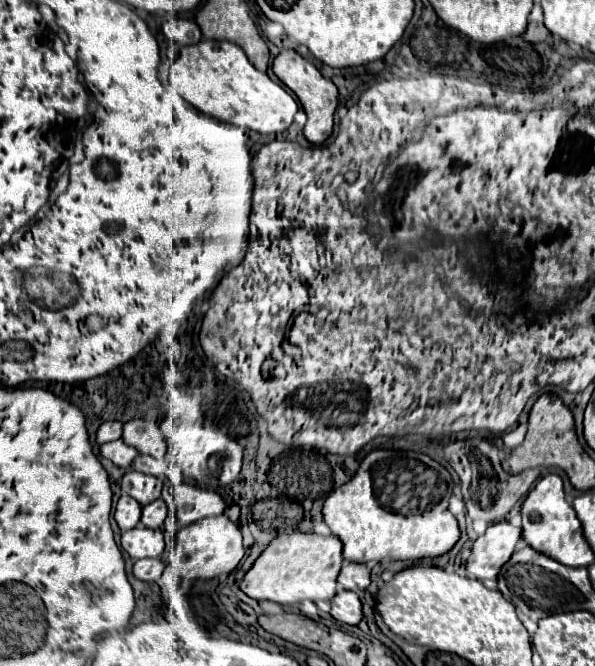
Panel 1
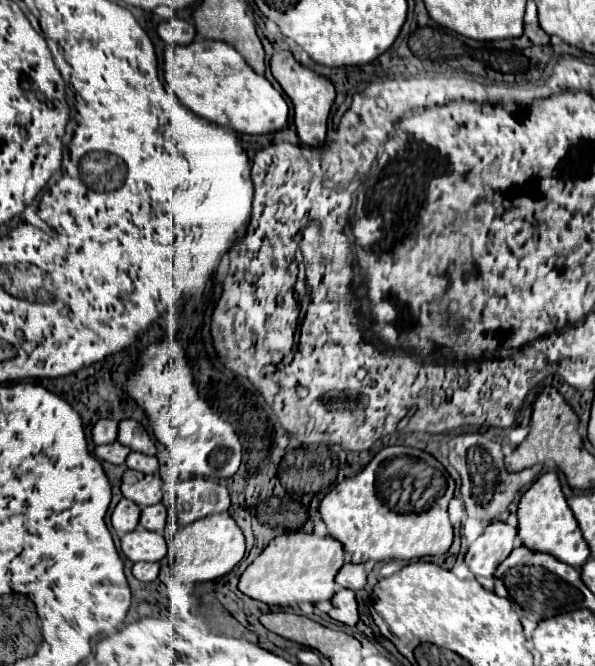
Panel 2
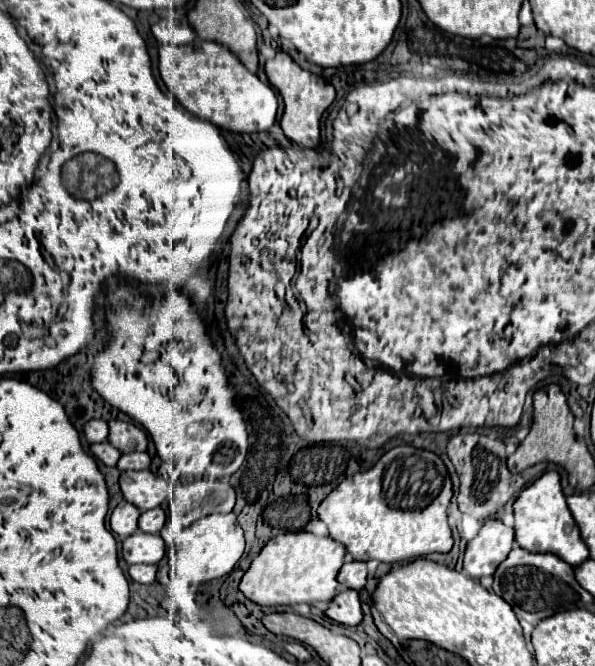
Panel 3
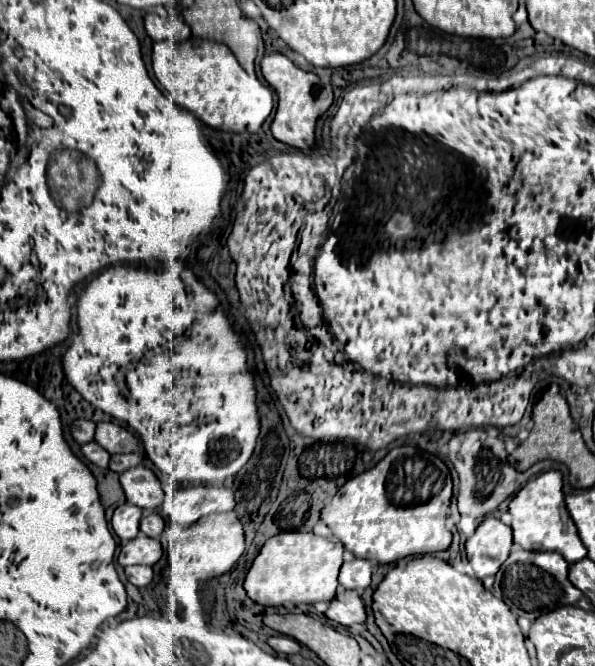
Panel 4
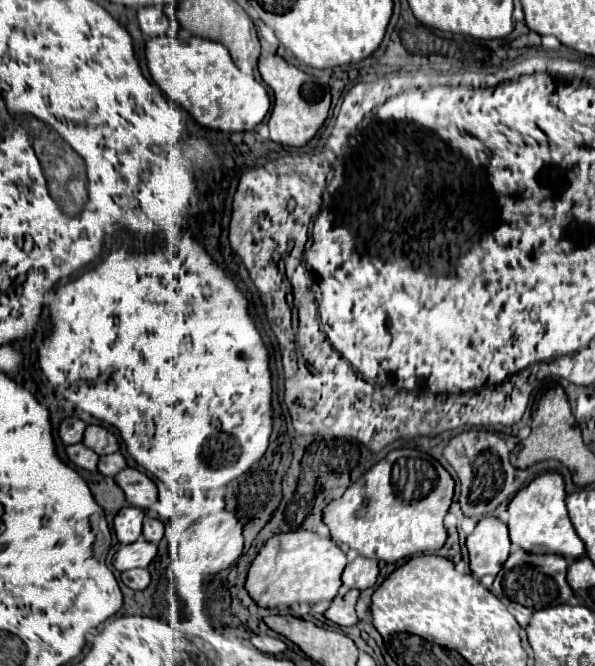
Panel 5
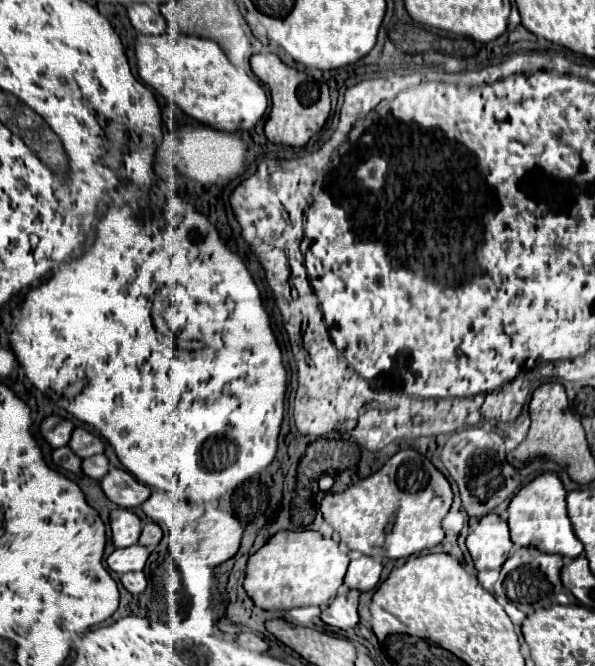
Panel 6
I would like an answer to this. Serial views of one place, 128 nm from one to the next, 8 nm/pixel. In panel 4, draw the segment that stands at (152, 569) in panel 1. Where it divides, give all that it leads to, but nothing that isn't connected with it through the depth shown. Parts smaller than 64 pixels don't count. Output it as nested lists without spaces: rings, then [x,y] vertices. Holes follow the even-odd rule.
[[[128,566],[124,570],[128,582],[134,586],[148,586],[152,582],[152,568],[150,566]]]

